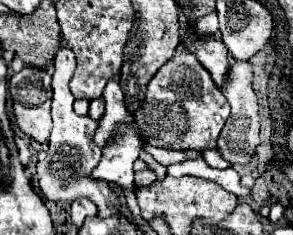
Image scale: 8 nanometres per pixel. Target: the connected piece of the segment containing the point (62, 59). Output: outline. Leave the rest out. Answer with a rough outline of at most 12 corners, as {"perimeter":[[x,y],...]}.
{"perimeter":[[75,53],[53,59],[51,137],[37,161],[49,201],[89,197],[125,217],[117,187],[93,179],[97,121],[73,111]]}

